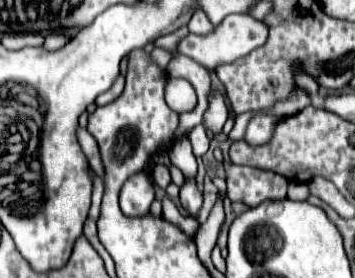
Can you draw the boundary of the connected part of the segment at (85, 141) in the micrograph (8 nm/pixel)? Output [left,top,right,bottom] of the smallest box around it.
[77,127,103,177]

